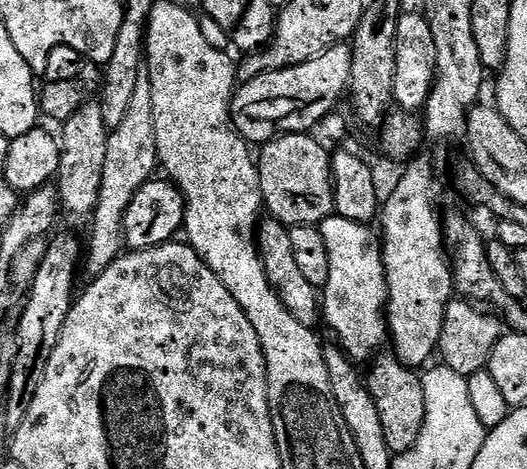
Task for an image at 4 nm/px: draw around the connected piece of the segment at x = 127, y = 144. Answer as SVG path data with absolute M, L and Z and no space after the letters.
M143 70L140 78L136 78L136 91L133 92L132 102L128 105L128 114L124 114L124 122L120 122L120 126L113 128L108 138L108 154L104 162L98 209L93 214L92 227L89 229L89 231L91 230L90 248L88 244L84 252L84 268L90 271L91 277L99 276L104 269L112 266L112 262L118 259L123 251L124 214L128 210L136 190L140 190L140 186L148 183L158 167L150 73Z

